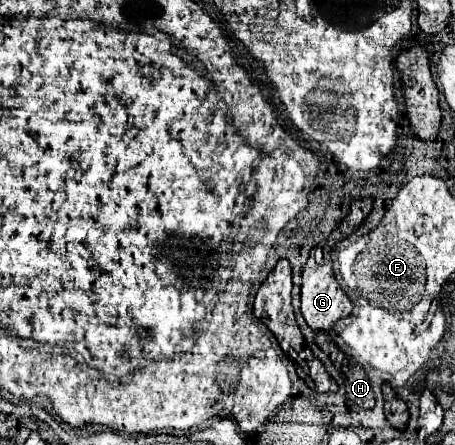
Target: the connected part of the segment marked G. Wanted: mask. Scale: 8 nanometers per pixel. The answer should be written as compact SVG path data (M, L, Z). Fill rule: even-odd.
M309 257L309 261L303 267L303 283L301 283L301 313L307 321L307 325L313 331L331 331L339 319L351 315L351 309L353 309L353 305L351 305L349 297L343 293L343 289L339 287L339 283L333 275L331 261L327 263L327 257L325 257L325 263L317 265L315 259Z

